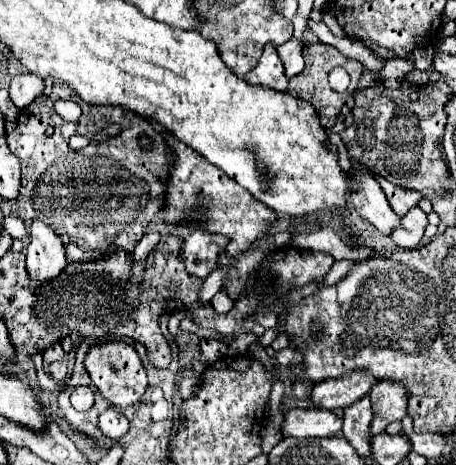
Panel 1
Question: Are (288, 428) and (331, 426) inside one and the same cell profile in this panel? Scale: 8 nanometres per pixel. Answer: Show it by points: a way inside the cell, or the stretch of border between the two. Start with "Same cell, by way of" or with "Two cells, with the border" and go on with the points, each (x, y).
Same cell, by way of (310, 426)

